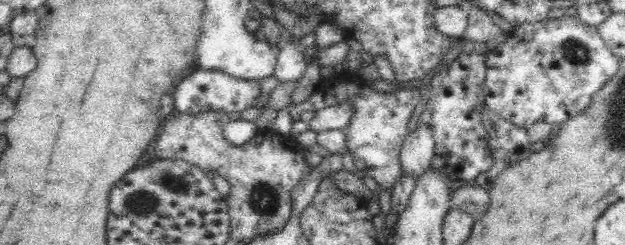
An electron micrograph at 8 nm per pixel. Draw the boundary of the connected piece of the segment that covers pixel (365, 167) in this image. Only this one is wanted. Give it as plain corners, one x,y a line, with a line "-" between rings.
337,70
333,76
322,78
318,88
308,99
299,104
292,104
289,108
289,116
296,120
307,110
318,111
325,107
332,107
341,101
353,101
355,112
344,130
347,135
347,150
353,155
354,164
363,174
373,178
382,190
392,192
402,172
400,148
408,133
409,120
420,100
420,94
416,87
377,92
369,88
367,83
355,73
348,75

